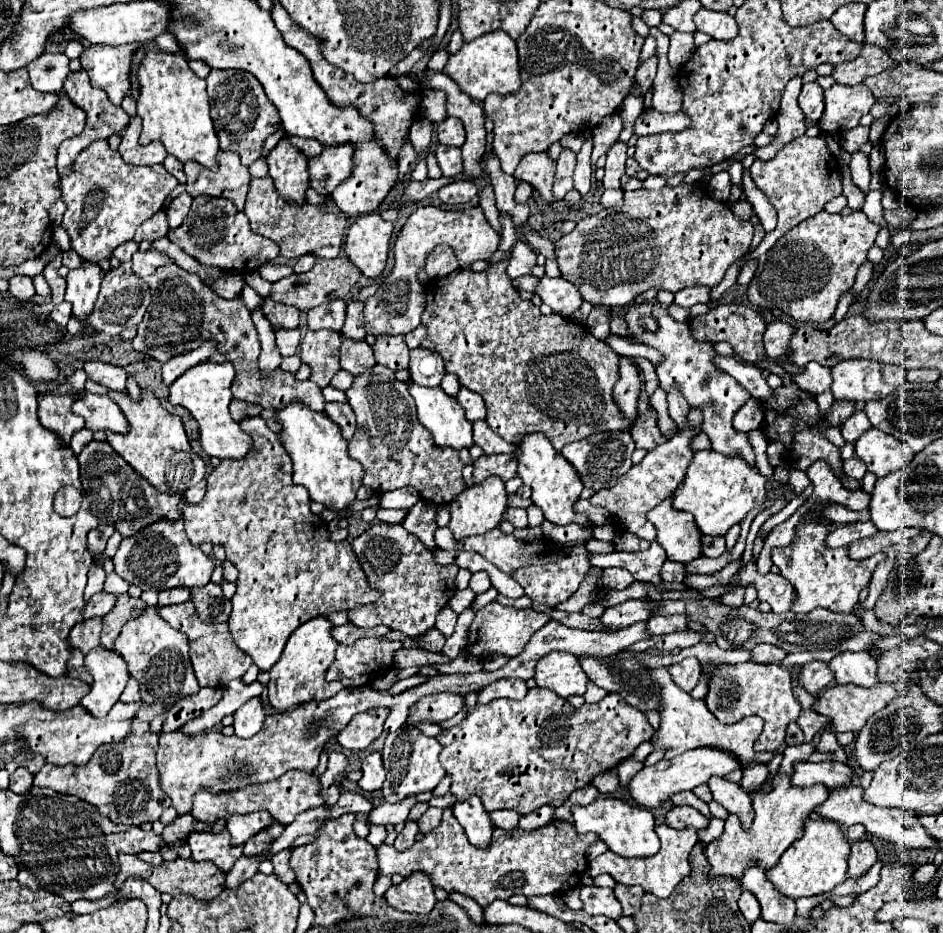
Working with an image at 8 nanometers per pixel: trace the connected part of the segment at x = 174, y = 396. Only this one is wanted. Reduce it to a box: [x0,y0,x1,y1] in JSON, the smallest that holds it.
[168,361,252,459]

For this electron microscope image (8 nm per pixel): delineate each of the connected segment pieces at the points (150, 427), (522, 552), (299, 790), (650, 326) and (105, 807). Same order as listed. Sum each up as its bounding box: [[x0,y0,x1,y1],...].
[[86,379,206,495],[456,527,590,607],[190,771,324,825],[624,301,754,465],[34,719,170,825]]

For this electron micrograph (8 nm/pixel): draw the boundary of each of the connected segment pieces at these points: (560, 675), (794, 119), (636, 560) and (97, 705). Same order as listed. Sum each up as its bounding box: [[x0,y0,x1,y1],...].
[[534,651,588,697],[754,77,806,159],[590,541,666,583],[80,647,130,717]]

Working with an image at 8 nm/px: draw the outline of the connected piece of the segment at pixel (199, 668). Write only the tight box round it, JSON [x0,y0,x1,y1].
[158,601,252,689]

